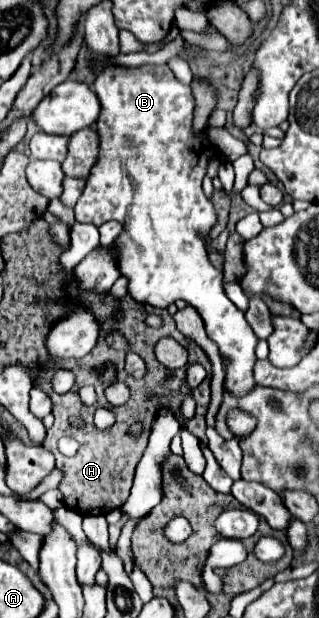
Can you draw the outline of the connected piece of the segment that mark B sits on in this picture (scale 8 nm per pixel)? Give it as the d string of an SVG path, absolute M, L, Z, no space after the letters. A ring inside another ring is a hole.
M143 64L139 68L109 66L99 72L93 88L101 100L101 116L97 120L99 160L91 168L87 186L75 206L77 222L121 222L123 232L113 242L111 252L115 254L121 276L129 280L129 296L139 304L155 308L167 308L177 300L185 300L193 306L205 322L207 336L217 342L223 356L231 358L231 364L225 368L225 386L235 394L249 392L255 384L251 366L257 360L255 346L259 338L247 324L245 314L225 296L223 272L217 270L207 256L205 236L209 236L217 224L217 214L203 192L202 182L209 162L219 156L219 150L211 146L207 132L195 134L193 130L195 98L191 86L179 82L167 64Z

